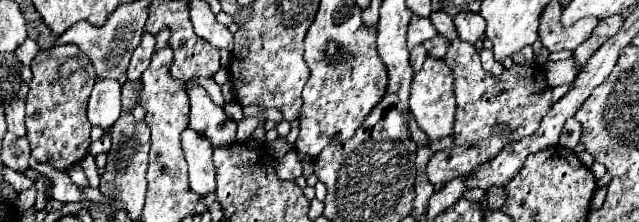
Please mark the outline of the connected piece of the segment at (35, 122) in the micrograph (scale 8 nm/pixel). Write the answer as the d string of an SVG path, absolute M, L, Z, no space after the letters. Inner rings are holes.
M56 45L48 51L38 51L32 61L32 80L30 93L26 97L26 139L30 143L30 155L38 163L46 163L58 171L70 169L74 163L82 161L90 147L90 123L86 119L88 95L94 87L96 73L86 55L74 45ZM66 55L78 55L86 63L86 75L74 75L66 81L66 89L60 83L54 83L54 71L58 71L58 59Z

